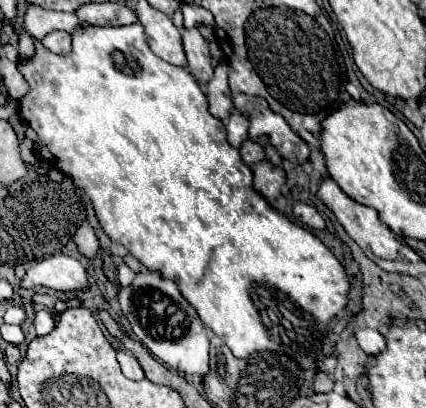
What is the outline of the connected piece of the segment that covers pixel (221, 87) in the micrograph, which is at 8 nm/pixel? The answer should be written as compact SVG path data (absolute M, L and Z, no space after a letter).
M219 64L215 66L215 74L207 84L207 98L209 98L209 110L213 116L225 120L233 108L233 100L231 100L231 90L229 90L229 82L227 82L227 72L229 66L227 64Z

